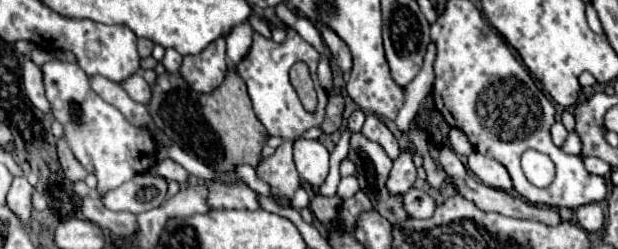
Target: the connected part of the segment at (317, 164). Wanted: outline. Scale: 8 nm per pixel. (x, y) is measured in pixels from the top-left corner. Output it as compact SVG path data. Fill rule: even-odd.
M316 139L294 141L294 165L300 177L310 185L322 185L328 175L328 149Z

